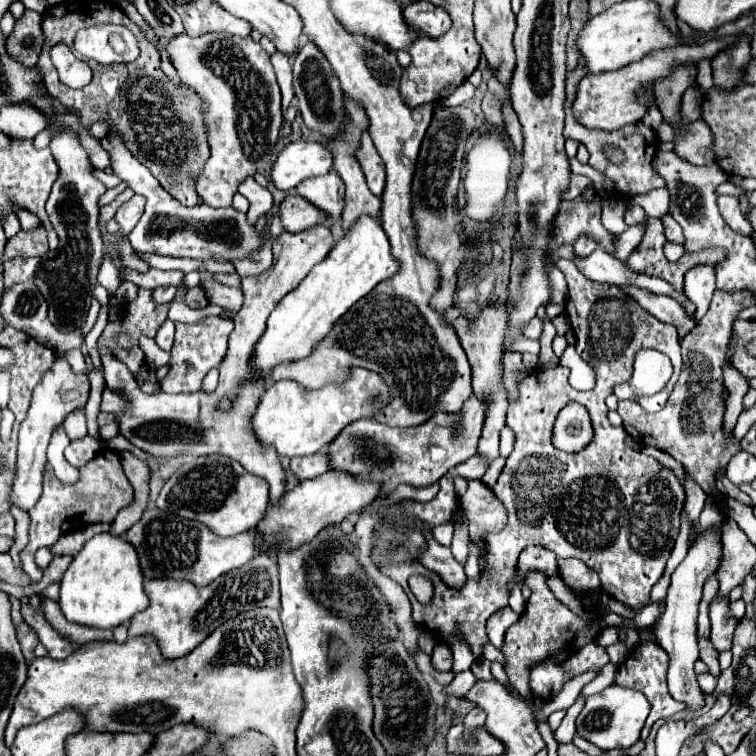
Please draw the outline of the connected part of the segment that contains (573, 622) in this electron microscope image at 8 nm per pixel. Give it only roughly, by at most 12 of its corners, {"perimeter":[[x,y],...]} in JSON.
{"perimeter":[[540,571],[502,653],[510,683],[524,697],[530,665],[570,649],[584,619],[560,603]]}

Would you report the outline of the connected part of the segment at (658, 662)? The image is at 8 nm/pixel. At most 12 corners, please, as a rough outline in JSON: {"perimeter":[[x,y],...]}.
{"perimeter":[[640,641],[614,683],[638,689],[652,705],[640,739],[684,705],[666,689],[668,657]]}

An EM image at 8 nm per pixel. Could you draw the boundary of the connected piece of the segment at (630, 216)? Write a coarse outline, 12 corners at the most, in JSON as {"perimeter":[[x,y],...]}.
{"perimeter":[[640,205],[626,211],[628,225],[646,223],[646,213]]}

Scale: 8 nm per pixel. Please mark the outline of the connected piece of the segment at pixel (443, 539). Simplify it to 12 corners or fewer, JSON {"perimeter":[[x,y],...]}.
{"perimeter":[[452,523],[438,525],[432,533],[440,545],[450,545]]}

